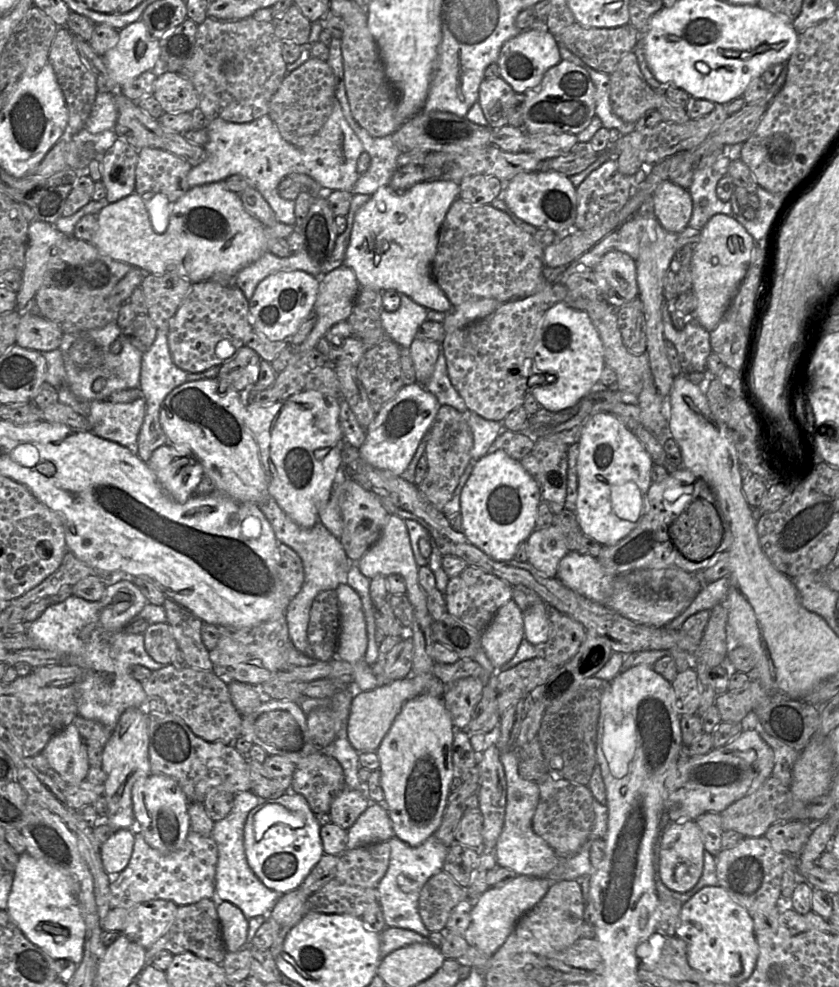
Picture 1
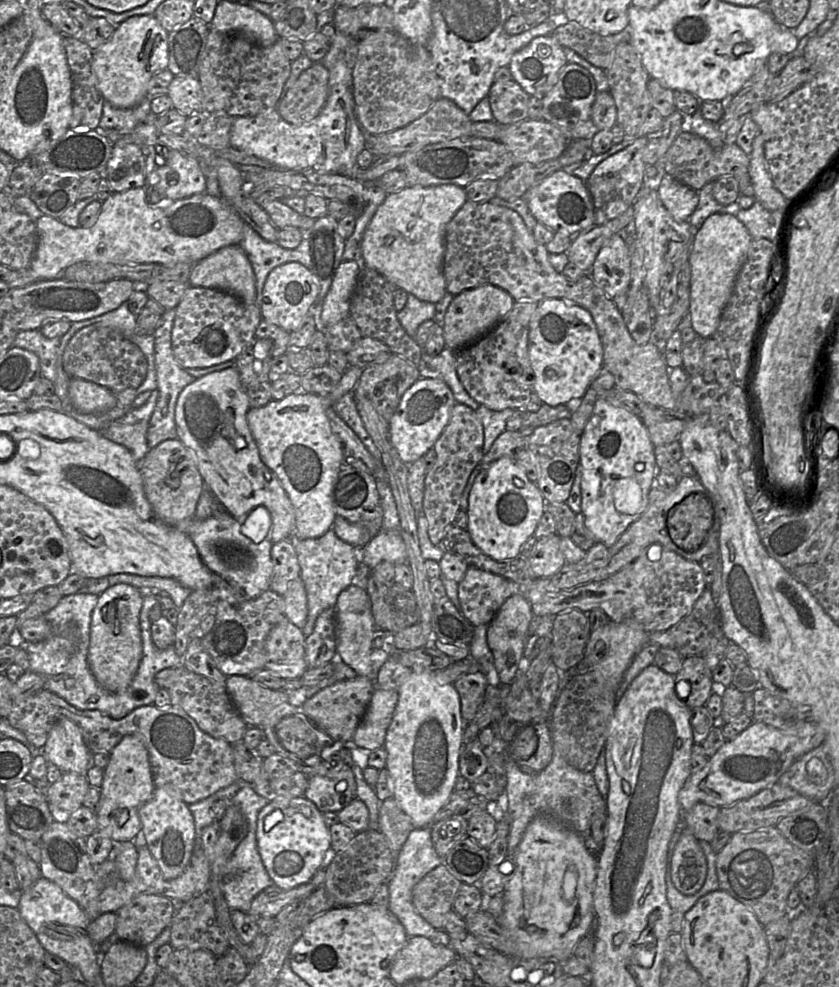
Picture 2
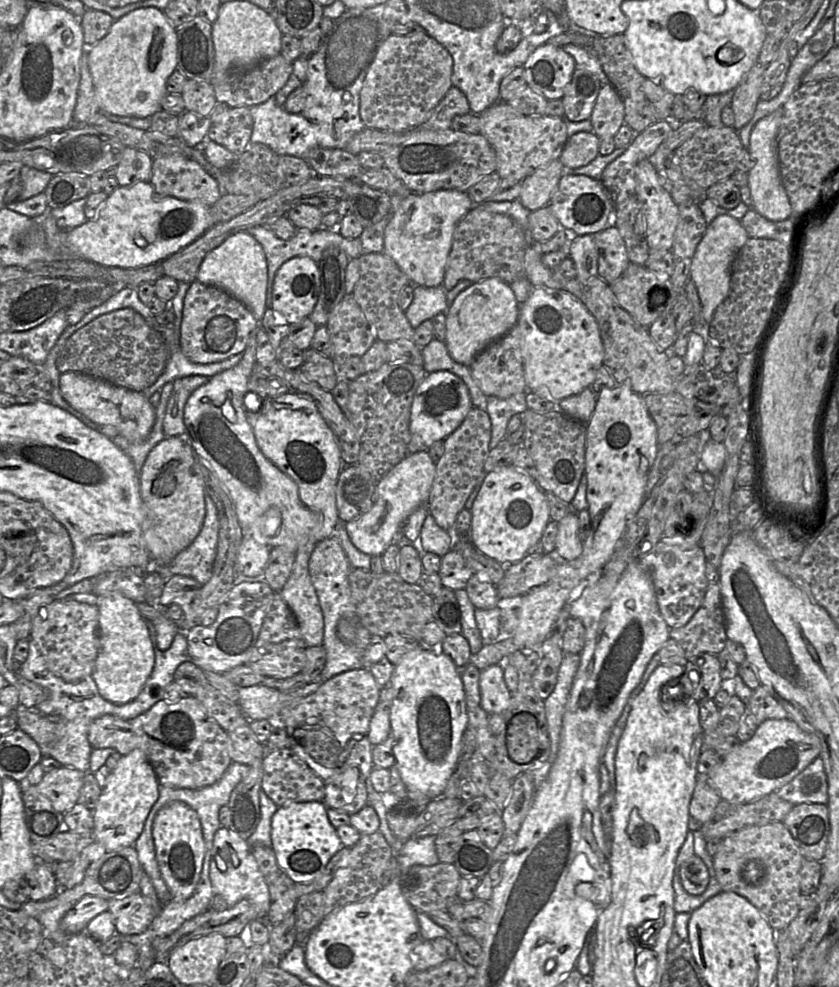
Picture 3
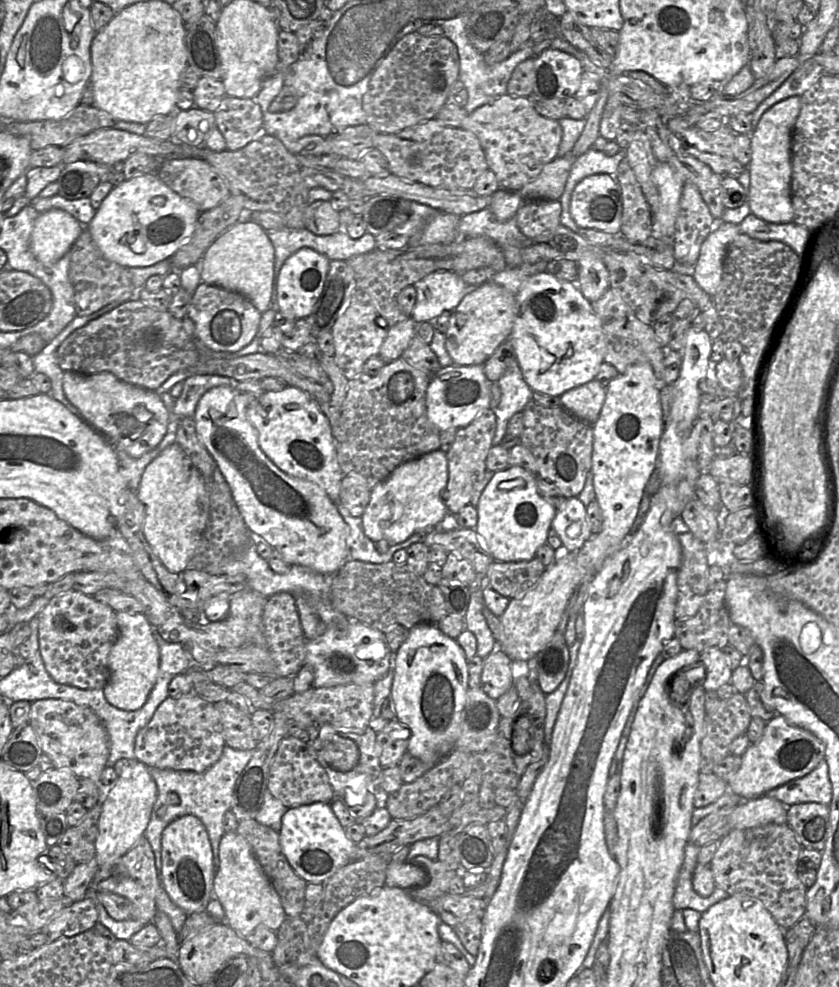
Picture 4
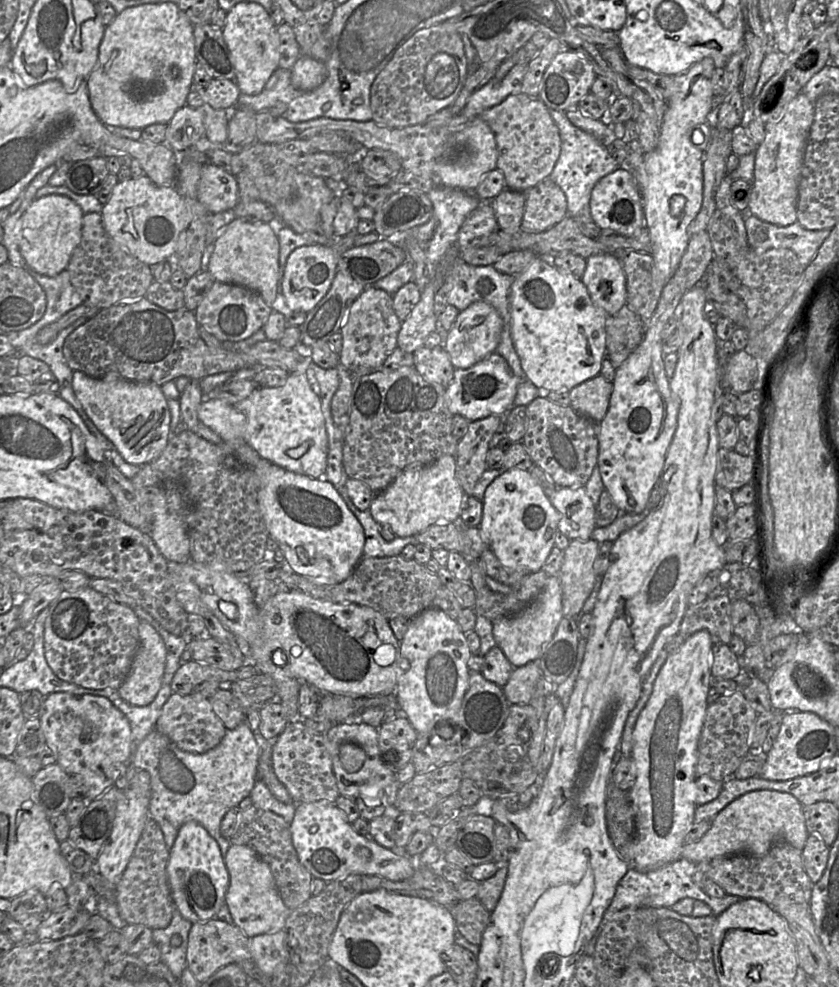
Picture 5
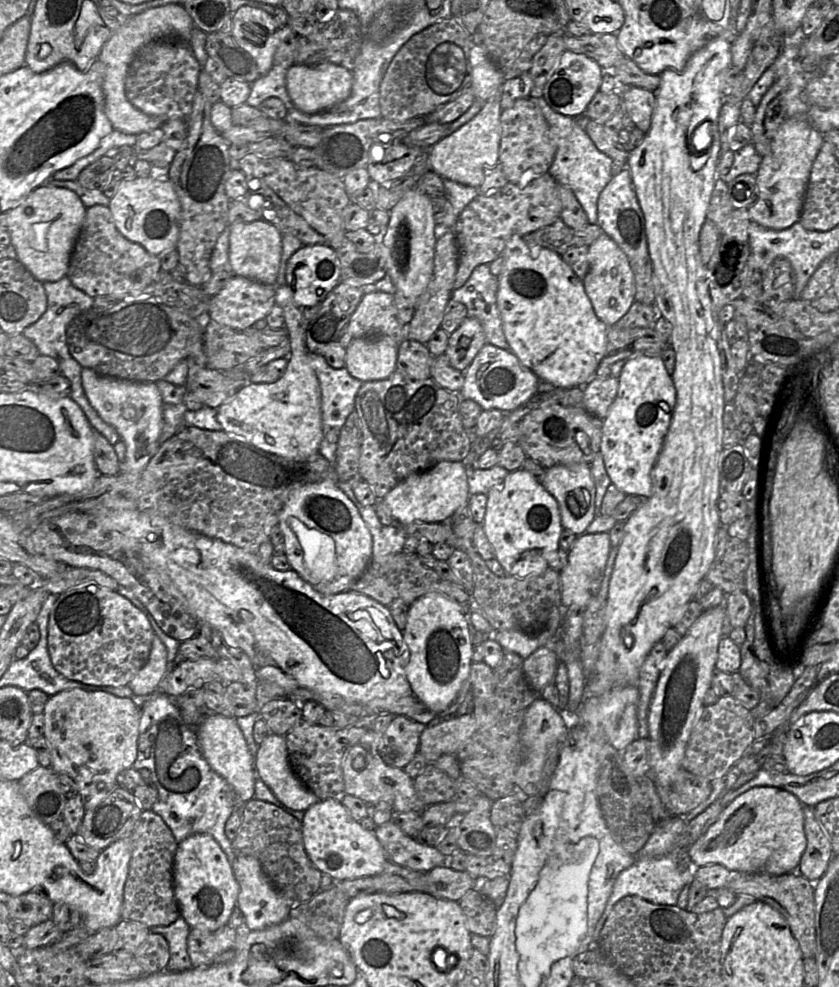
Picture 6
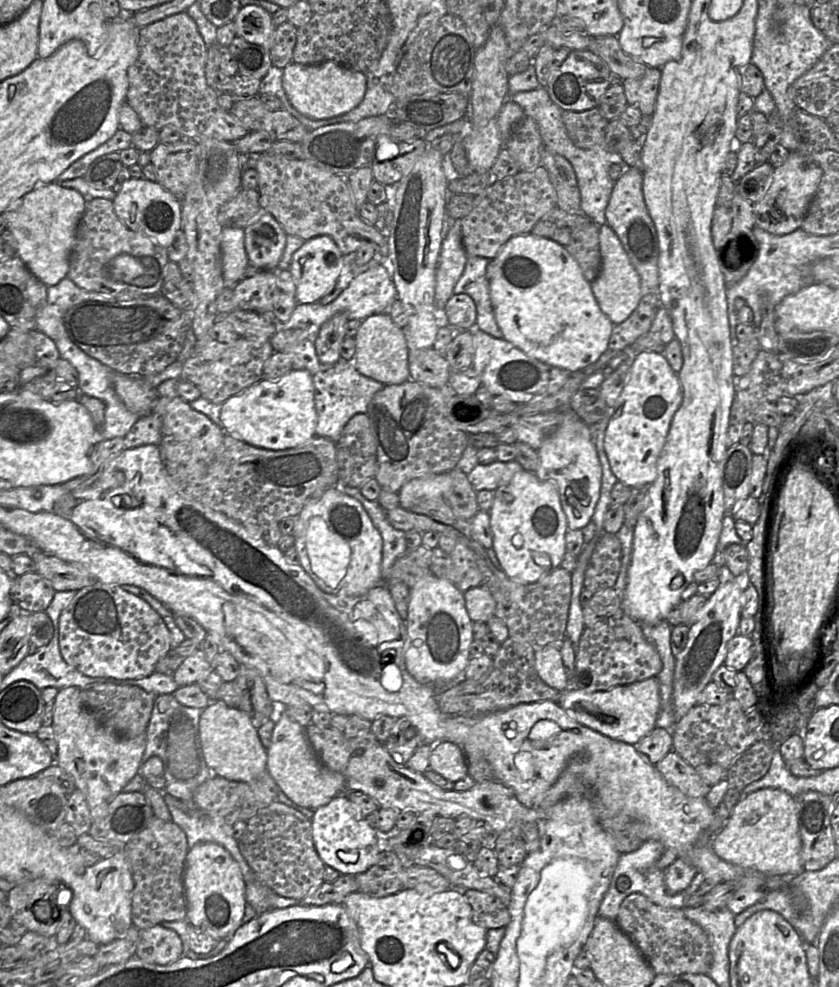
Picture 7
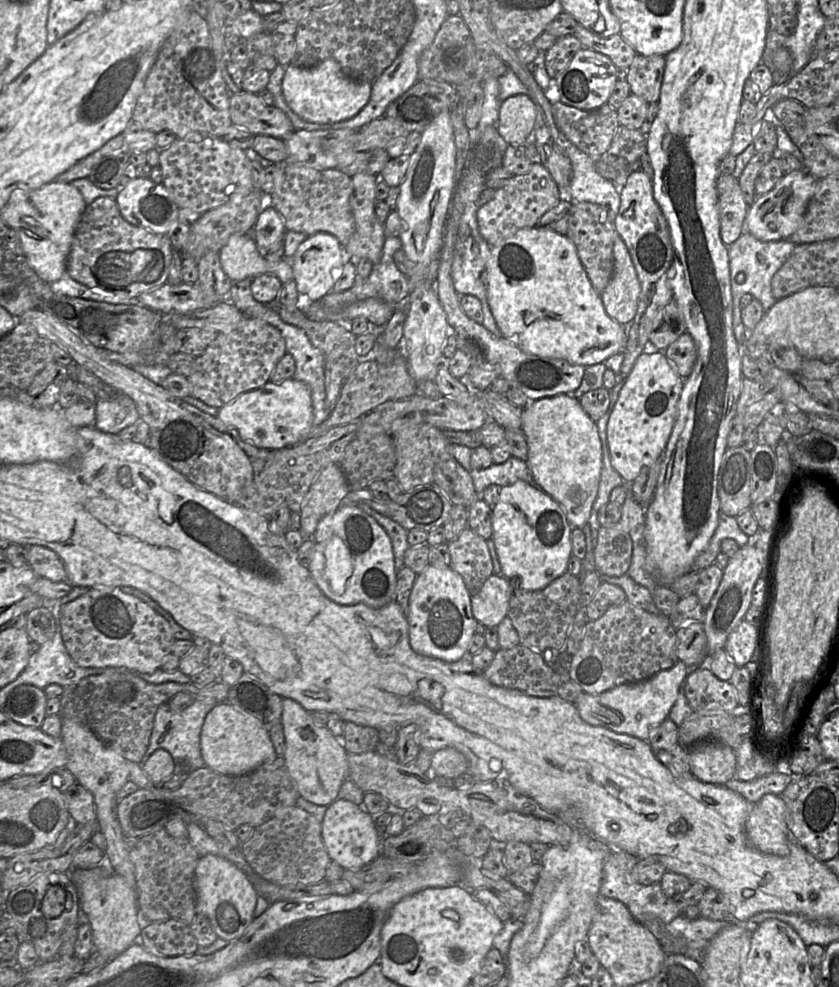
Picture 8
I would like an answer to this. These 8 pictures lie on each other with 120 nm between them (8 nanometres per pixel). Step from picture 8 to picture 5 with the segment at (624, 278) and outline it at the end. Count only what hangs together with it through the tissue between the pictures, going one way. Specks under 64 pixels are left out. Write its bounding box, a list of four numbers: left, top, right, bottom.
[581,254,627,316]

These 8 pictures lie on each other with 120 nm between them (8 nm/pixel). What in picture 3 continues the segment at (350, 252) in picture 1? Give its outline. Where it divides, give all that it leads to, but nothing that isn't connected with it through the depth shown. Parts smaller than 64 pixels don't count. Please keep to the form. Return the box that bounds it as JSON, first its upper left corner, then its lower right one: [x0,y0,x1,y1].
[383,189,477,286]

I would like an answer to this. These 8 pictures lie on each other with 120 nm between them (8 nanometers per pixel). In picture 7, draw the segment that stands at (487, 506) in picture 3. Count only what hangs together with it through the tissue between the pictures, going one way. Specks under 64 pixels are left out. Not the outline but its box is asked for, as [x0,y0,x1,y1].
[490,470,568,584]

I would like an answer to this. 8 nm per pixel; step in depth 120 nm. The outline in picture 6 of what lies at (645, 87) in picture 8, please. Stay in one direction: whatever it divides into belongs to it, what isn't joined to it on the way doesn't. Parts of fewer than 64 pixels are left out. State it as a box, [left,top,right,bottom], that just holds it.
[619,87,656,132]

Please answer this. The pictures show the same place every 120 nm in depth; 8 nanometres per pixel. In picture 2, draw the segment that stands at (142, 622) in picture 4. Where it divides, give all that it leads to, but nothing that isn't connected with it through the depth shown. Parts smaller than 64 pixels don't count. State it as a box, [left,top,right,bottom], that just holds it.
[87,584,143,692]

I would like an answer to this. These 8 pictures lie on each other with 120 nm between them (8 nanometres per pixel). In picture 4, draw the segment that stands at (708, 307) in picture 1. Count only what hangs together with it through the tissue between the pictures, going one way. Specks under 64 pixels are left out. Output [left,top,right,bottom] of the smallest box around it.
[693,221,739,297]

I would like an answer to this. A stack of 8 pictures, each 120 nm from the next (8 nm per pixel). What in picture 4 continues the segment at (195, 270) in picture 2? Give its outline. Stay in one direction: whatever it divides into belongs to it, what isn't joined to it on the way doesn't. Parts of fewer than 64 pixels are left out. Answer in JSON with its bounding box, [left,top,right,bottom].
[201,219,275,313]

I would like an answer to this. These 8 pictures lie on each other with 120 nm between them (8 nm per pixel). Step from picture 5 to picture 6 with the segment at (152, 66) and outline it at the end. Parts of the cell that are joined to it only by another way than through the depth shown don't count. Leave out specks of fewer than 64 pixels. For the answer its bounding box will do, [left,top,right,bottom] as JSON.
[98,4,208,135]

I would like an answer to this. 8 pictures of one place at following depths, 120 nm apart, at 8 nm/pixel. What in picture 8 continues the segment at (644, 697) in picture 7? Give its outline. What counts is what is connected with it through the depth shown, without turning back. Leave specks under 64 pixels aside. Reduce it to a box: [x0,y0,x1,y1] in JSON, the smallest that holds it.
[574,661,690,741]

